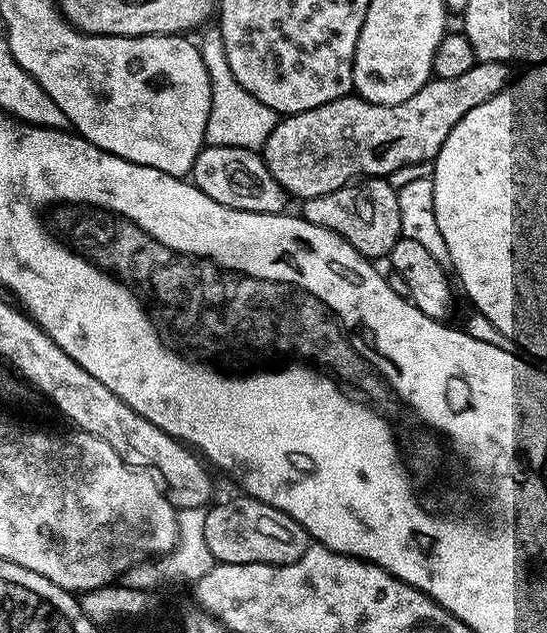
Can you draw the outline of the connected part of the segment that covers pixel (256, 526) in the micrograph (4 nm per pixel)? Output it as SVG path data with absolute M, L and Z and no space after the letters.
M238 497L231 498L228 502L216 501L207 510L205 541L208 542L209 552L213 552L216 563L284 566L305 556L313 540L305 532L305 528L301 528L301 524L293 520L293 516L256 498Z

